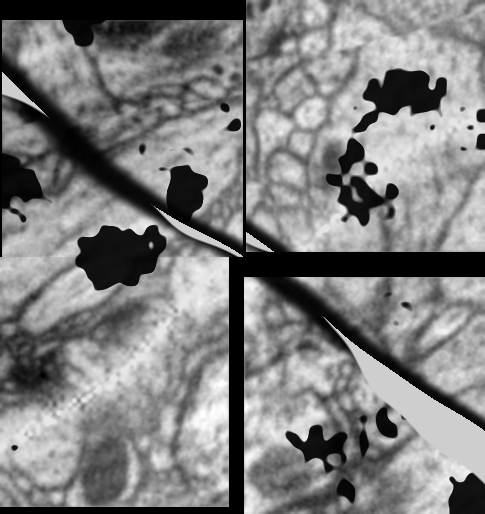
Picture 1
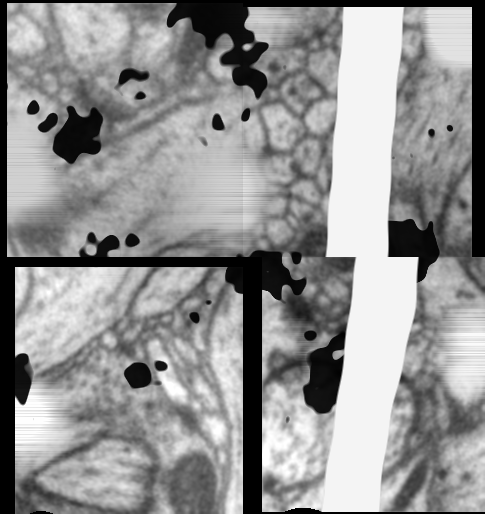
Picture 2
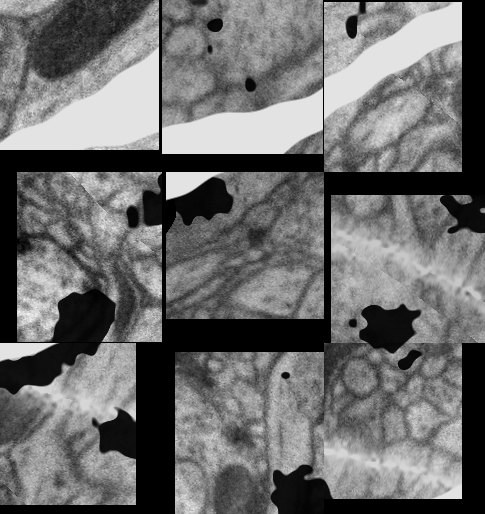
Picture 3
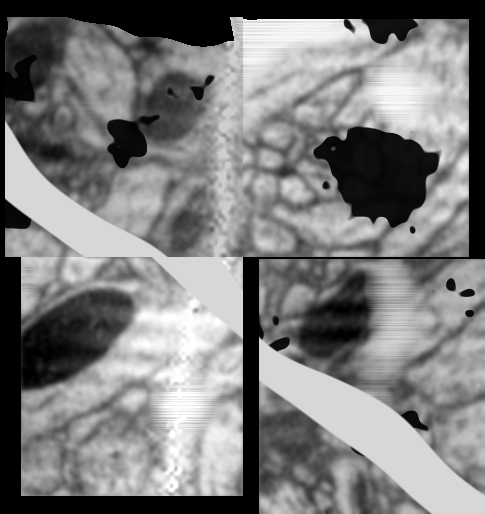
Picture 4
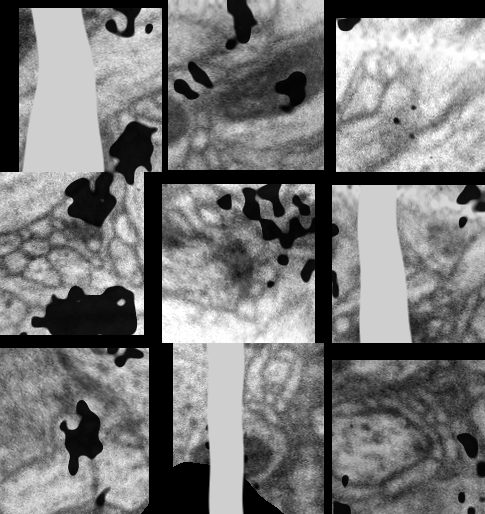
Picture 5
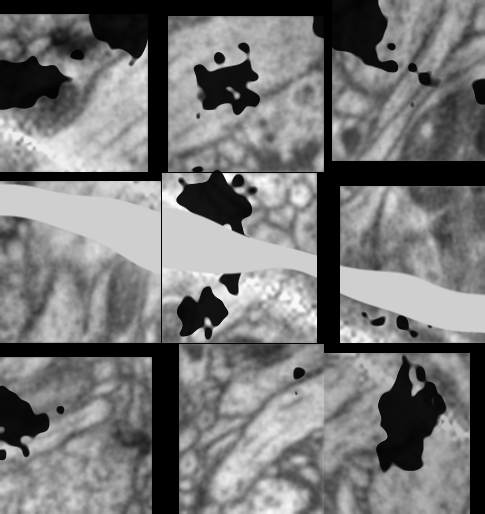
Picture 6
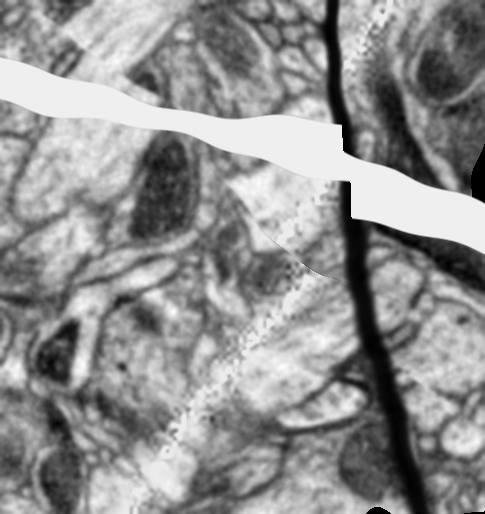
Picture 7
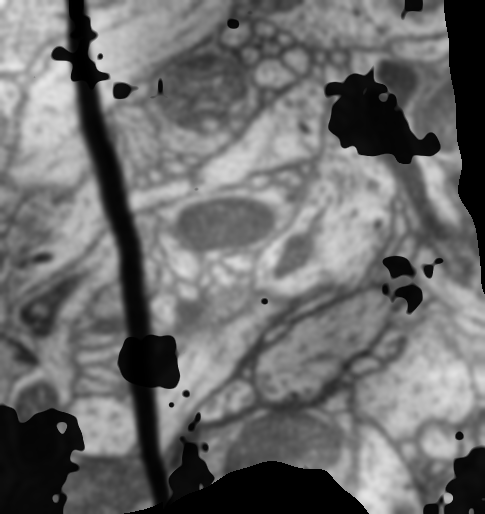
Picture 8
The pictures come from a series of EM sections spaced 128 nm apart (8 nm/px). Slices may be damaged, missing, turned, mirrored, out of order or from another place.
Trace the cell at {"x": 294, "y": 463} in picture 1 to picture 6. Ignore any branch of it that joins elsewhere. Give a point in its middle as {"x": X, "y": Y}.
{"x": 266, "y": 506}

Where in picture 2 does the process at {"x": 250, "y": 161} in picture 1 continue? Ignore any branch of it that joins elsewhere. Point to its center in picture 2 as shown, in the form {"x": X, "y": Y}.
{"x": 252, "y": 131}

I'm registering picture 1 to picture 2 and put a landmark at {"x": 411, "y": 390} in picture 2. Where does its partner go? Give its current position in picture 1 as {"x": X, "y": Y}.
{"x": 319, "y": 406}

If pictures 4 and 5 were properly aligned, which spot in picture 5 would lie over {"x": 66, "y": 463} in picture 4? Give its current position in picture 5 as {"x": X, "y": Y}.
{"x": 66, "y": 362}

